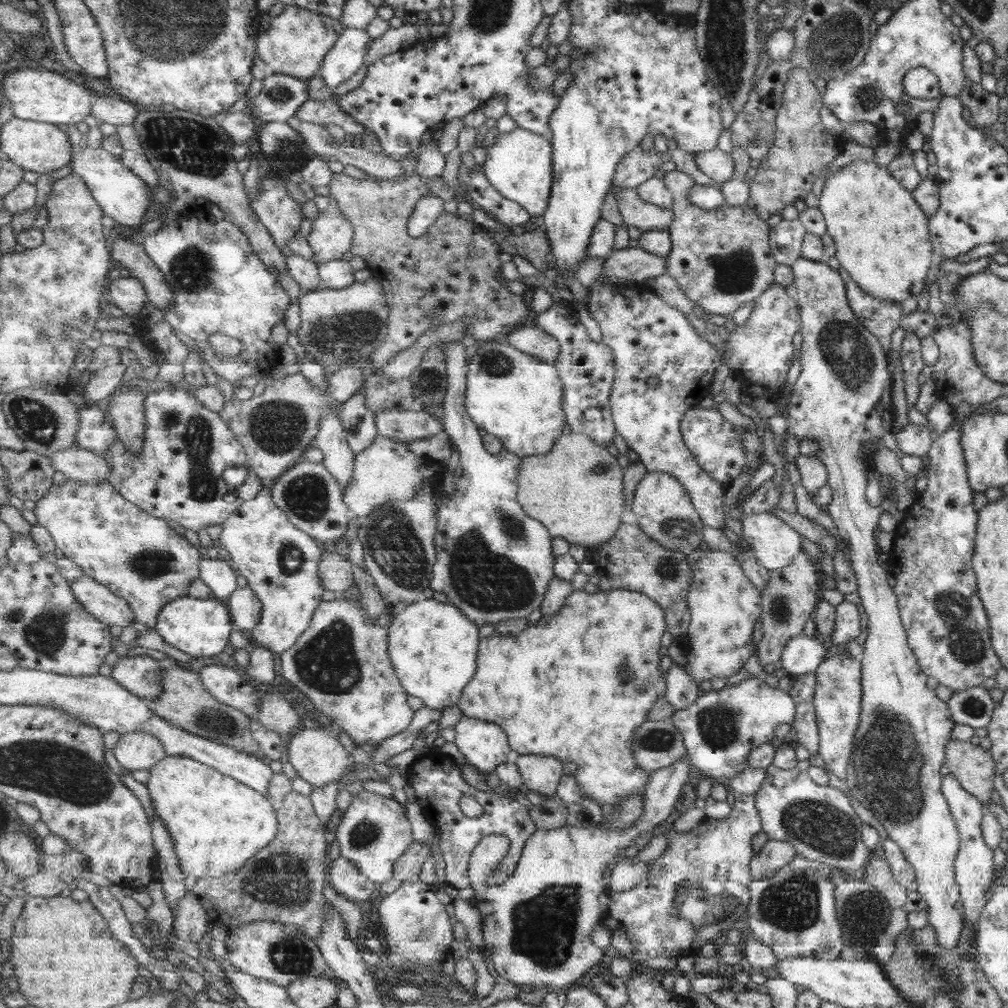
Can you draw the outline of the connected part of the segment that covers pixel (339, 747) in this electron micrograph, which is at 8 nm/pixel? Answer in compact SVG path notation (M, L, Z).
M300 728L289 740L286 760L295 768L301 778L311 784L312 788L325 787L325 785L341 778L351 766L347 748L341 744L339 735L317 728Z

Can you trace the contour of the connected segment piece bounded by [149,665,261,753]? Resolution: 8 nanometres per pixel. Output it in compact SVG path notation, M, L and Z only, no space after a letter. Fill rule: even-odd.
M165 665L164 682L165 691L151 700L149 703L156 716L164 718L176 728L186 732L196 733L199 736L208 737L209 740L225 743L239 749L239 751L253 751L261 753L260 744L252 735L252 720L241 709L218 701L212 693L205 688L201 674L195 671L185 670L176 665Z

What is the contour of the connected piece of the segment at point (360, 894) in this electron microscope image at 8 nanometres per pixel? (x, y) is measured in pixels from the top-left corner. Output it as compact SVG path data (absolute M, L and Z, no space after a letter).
M341 856L331 862L330 870L330 883L345 897L363 904L363 900L375 898L378 892L378 884L369 880L361 871L358 865Z

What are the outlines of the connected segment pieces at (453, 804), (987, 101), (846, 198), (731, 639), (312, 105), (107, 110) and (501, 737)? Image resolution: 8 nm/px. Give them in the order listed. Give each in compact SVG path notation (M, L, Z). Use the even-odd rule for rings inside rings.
M431 748L415 759L408 769L408 782L411 796L422 806L423 812L430 819L435 828L441 830L440 849L445 862L445 883L459 890L472 888L469 876L470 860L477 844L489 835L505 835L511 841L507 857L504 859L504 869L511 878L515 874L517 864L522 858L524 846L529 838L537 832L536 821L533 820L529 808L523 806L513 792L495 794L493 792L477 790L469 786L469 782L461 774L462 765L439 749ZM463 796L473 798L484 809L479 817L465 816L459 802Z
M965 77L965 85L959 91L959 99L971 113L971 122L978 127L987 127L998 121L998 97L994 92L985 91L979 82Z
M857 159L839 168L823 182L817 204L825 223L826 234L834 243L834 256L857 287L871 297L900 304L920 293L927 269L934 258L928 240L928 218L910 191L894 180L885 166L878 166L873 160L864 162Z
M704 547L704 551L692 561L695 583L689 594L692 609L692 627L683 639L687 648L686 668L699 683L703 679L724 677L733 674L749 658L753 620L759 615L757 589L744 575L739 562L730 553L717 552Z
M310 99L297 112L296 116L304 122L323 126L327 124L336 125L344 129L345 133L349 133L352 136L361 136L363 133L367 133L363 124L354 120L347 112L344 112L340 108L339 104L335 105L335 102L331 102L331 100L318 102L317 100Z
M109 92L94 100L92 116L95 116L99 122L114 126L127 124L132 127L140 113L135 104L124 101L118 95Z
M463 715L455 725L454 730L456 732L454 743L460 752L469 764L483 772L495 773L497 767L507 763L507 755L515 753L508 742L508 734L495 722L478 720L477 718Z

